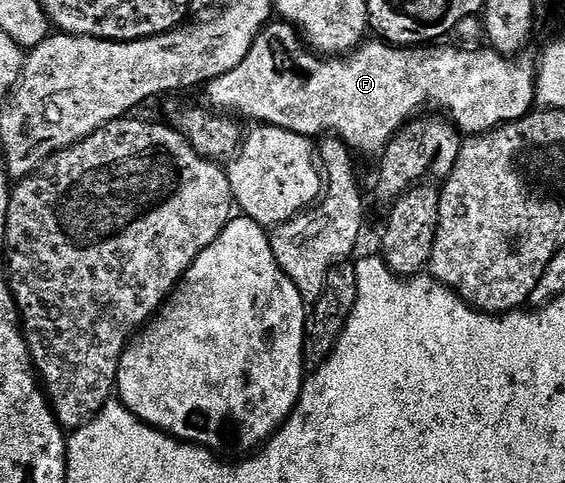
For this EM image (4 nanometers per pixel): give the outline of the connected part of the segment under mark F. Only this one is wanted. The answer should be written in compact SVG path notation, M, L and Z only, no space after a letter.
M270 23L261 29L247 58L243 58L235 70L209 81L208 107L221 114L246 116L249 120L257 120L253 122L308 138L321 138L329 133L354 153L366 152L374 157L389 147L399 125L414 115L413 107L416 104L432 96L441 96L444 92L453 92L457 99L455 124L465 134L489 132L492 128L522 120L534 111L537 98L535 68L522 58L510 58L494 50L460 52L457 48L441 48L445 46L394 46L377 38L369 42L360 43L352 52L340 58L322 58L306 47L301 33L293 25Z

